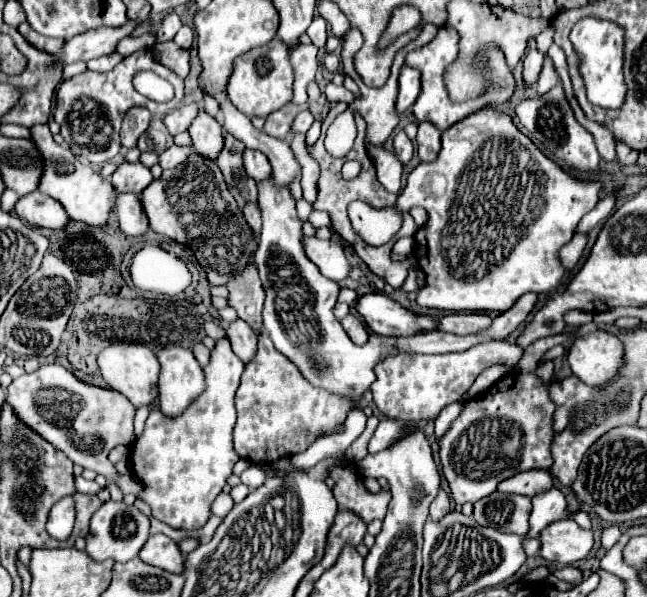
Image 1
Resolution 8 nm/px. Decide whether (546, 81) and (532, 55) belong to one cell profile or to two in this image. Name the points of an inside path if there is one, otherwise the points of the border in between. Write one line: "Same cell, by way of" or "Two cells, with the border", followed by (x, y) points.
Two cells, with the border (536, 84), (539, 74), (541, 73), (543, 67), (544, 55)

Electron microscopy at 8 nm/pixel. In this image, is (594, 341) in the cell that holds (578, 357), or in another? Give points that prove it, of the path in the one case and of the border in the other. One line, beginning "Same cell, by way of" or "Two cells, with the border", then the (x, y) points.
Same cell, by way of (586, 350)

